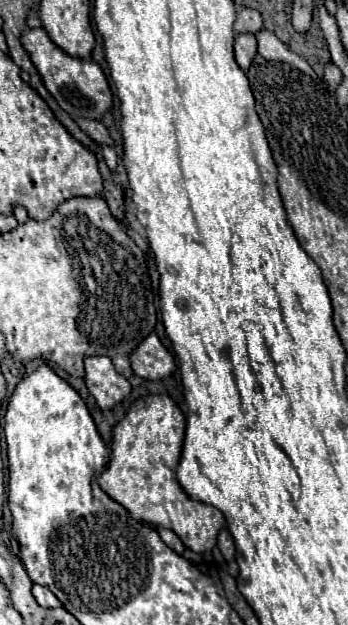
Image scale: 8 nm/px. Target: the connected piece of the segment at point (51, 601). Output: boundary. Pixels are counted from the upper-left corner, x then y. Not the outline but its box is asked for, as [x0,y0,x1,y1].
[33,583,61,609]

